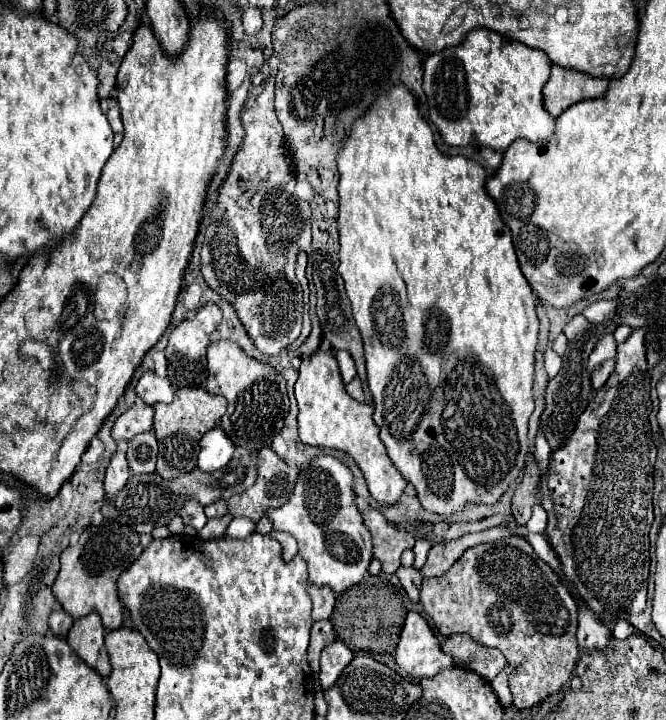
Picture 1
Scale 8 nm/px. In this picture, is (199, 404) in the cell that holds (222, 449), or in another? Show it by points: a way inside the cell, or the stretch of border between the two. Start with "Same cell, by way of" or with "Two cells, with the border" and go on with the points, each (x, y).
Two cells, with the border (198, 467), (198, 443), (201, 441), (201, 438), (205, 435), (205, 432), (213, 430), (213, 428), (216, 428), (218, 425), (220, 425)

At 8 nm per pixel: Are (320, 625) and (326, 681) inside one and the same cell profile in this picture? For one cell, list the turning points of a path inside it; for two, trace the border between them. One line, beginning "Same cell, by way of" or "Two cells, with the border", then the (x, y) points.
Two cells, with the border (317, 677), (318, 673), (320, 672), (320, 659), (323, 650), (327, 646), (329, 646), (329, 644), (332, 644), (336, 640)

